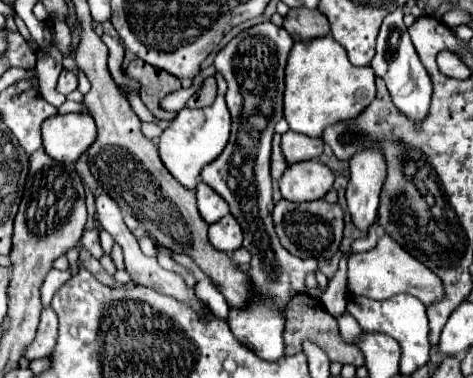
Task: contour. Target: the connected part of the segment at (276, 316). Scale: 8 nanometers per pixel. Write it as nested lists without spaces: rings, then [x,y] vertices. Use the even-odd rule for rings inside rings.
[[[262,22],[258,26],[252,26],[244,32],[240,32],[234,40],[228,42],[228,46],[222,48],[222,52],[216,54],[214,66],[228,82],[226,104],[228,104],[228,110],[232,114],[232,132],[230,132],[230,140],[228,140],[226,148],[222,150],[222,154],[216,160],[212,160],[200,174],[202,180],[228,202],[230,214],[238,220],[238,224],[242,226],[242,232],[244,232],[242,246],[252,254],[250,270],[246,272],[250,278],[250,286],[252,286],[252,298],[246,304],[246,308],[230,308],[230,316],[228,316],[230,330],[240,344],[250,348],[262,360],[270,360],[270,362],[278,360],[284,354],[282,332],[284,332],[284,306],[286,306],[286,302],[292,296],[306,290],[304,288],[306,272],[316,270],[314,258],[302,260],[298,256],[292,256],[280,244],[280,240],[274,232],[274,226],[272,226],[272,218],[270,218],[272,208],[274,208],[272,178],[270,178],[270,144],[272,144],[272,136],[274,136],[274,126],[282,118],[284,66],[286,66],[286,58],[288,58],[292,44],[294,44],[294,40],[290,38],[290,34],[284,28],[278,28],[272,22]]]

